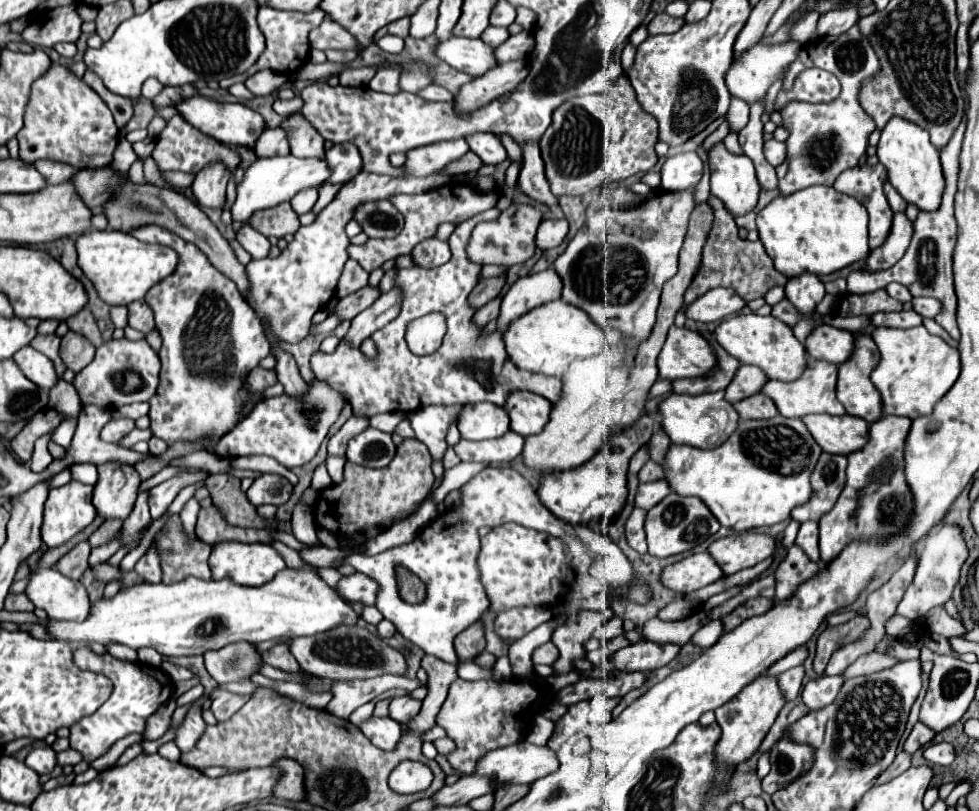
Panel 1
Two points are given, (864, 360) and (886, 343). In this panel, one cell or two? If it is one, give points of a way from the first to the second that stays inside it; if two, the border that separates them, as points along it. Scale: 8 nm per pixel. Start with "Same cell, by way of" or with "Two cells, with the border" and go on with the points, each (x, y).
Two cells, with the border (871, 335), (877, 346), (880, 359), (872, 368), (870, 378), (872, 384), (875, 385), (880, 393), (882, 416)

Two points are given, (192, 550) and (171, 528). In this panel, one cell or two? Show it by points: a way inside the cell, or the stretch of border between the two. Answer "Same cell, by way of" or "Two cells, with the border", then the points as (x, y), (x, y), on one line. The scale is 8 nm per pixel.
Same cell, by way of (177, 544)

